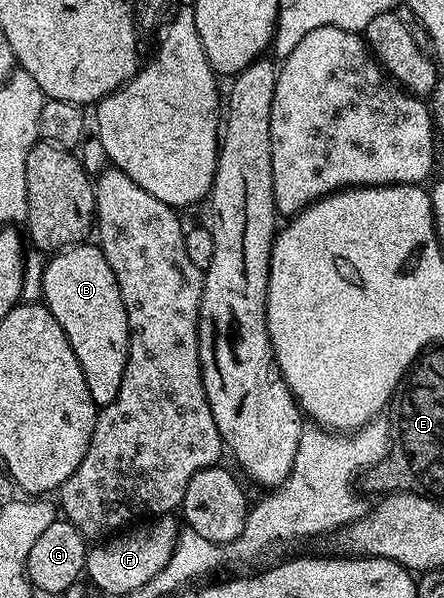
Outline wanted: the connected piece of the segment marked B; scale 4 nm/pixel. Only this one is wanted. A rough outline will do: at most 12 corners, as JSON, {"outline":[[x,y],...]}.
{"outline":[[93,242],[39,276],[93,401],[115,402],[129,357],[119,282]]}

